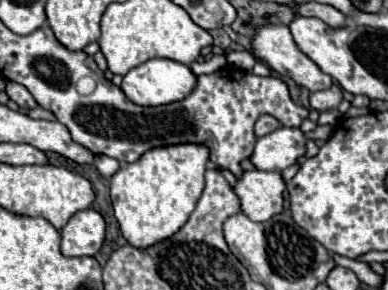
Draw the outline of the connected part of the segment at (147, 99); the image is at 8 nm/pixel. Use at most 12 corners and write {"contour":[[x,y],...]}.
{"contour":[[148,59],[122,77],[132,103],[184,99],[196,75],[170,59]]}

